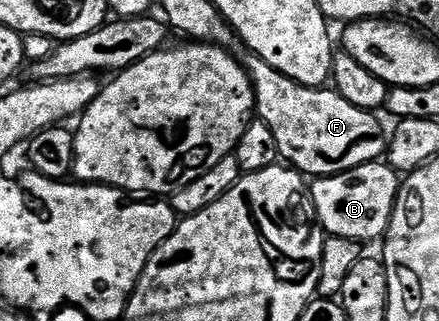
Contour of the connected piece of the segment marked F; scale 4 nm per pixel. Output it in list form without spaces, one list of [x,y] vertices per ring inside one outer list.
[[[252,52],[245,56],[241,63],[254,82],[257,116],[272,127],[279,158],[299,173],[310,179],[331,177],[352,171],[352,167],[360,167],[369,161],[377,161],[387,152],[388,129],[378,122],[377,112],[348,103],[348,99],[344,99],[333,87],[313,89],[296,83]]]

